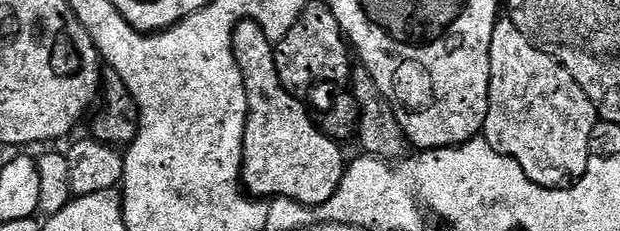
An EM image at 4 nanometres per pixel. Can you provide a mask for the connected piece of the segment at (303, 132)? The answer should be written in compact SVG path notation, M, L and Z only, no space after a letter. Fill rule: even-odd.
M242 20L234 35L234 53L238 69L244 78L248 94L250 119L248 139L245 143L245 157L242 160L242 180L249 195L254 198L277 198L283 196L301 204L323 204L328 202L346 174L348 159L342 153L343 145L322 131L310 117L310 112L301 104L299 97L280 82L276 66L276 44L257 20Z

